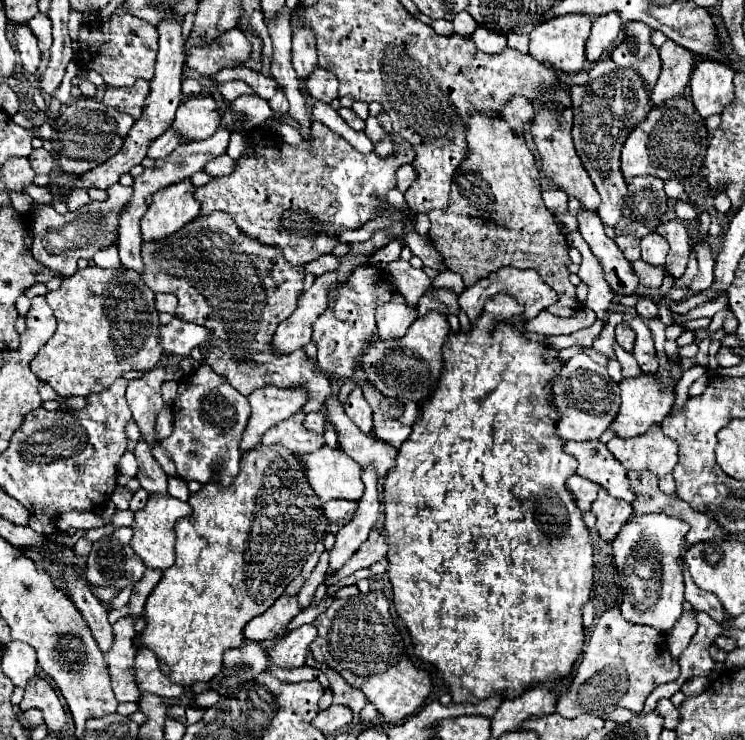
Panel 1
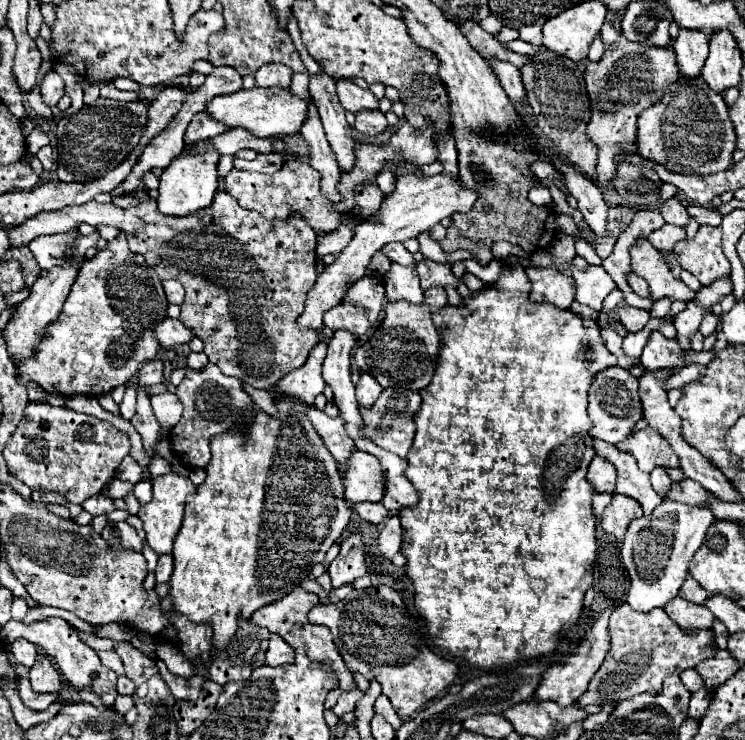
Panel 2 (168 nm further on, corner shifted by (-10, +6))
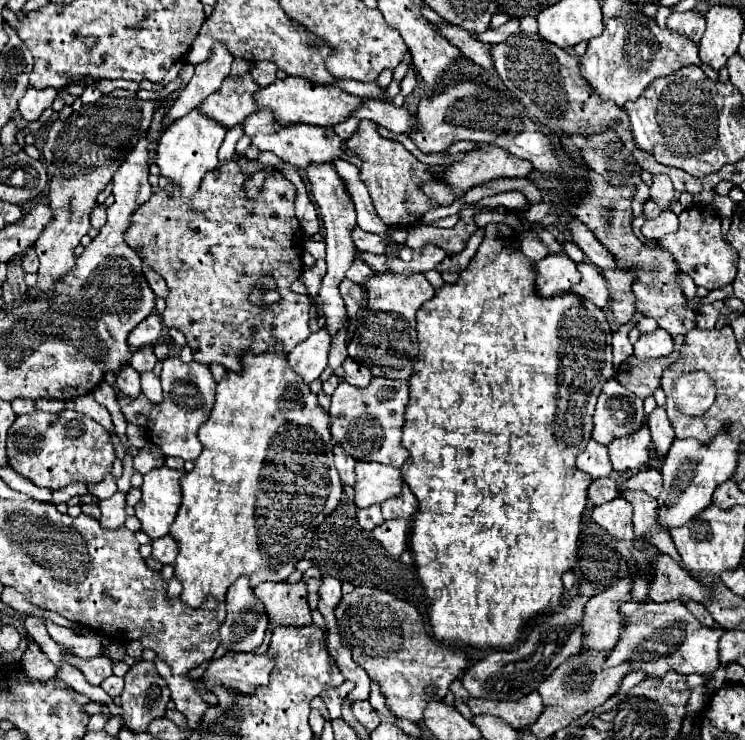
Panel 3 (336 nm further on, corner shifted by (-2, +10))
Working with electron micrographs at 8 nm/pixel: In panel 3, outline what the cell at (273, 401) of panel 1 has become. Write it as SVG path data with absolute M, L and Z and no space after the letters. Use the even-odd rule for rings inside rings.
M320 328L288 354L290 368L304 380L304 384L312 384L314 380L318 380L318 376L328 366L328 348L330 336L328 332L324 332L324 328Z

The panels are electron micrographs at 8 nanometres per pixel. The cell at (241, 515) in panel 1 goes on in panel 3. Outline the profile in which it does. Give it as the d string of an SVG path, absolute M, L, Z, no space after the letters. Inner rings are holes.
M266 352L264 356L244 354L244 368L242 368L242 372L240 374L228 372L228 376L222 382L218 382L218 386L216 386L216 404L212 408L212 416L198 430L198 440L202 442L202 454L194 462L196 464L194 470L188 472L182 478L182 504L180 504L180 510L178 510L178 516L176 516L174 524L170 526L170 534L178 542L178 558L174 562L174 578L182 584L180 598L182 598L184 604L188 604L190 608L200 608L210 596L214 600L218 600L218 602L224 602L228 586L232 582L236 582L240 576L248 576L252 588L262 584L262 582L266 582L266 580L284 582L294 572L296 562L306 558L312 564L316 564L322 574L340 576L342 582L352 582L354 586L364 584L364 586L372 586L372 588L380 588L380 590L392 592L400 600L408 600L412 606L416 606L418 610L424 612L424 606L426 606L424 604L424 590L422 590L422 584L420 584L420 580L416 576L416 568L414 566L408 566L408 564L400 562L398 558L386 554L384 548L380 548L380 544L374 540L374 536L368 530L362 530L356 520L348 520L348 518L340 518L340 522L328 522L326 520L338 508L338 504L342 500L342 480L340 480L340 476L338 476L338 472L334 468L334 458L332 458L332 444L334 442L332 442L332 436L330 436L330 416L320 408L316 396L300 380L300 376L296 376L288 368L284 352Z

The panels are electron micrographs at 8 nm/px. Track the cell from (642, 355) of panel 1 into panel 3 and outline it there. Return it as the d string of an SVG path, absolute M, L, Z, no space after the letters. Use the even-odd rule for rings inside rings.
M662 328L648 332L648 334L640 334L638 342L634 344L634 356L640 360L662 358L662 356L668 356L672 352L674 352L674 340Z

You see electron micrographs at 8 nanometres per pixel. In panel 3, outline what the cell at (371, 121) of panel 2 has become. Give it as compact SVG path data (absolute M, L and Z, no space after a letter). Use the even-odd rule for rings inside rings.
M360 120L356 132L346 140L348 150L352 150L356 156L362 158L360 178L370 190L372 202L384 224L388 226L412 226L418 222L424 212L430 208L436 208L436 204L428 204L424 200L424 194L420 192L420 180L428 180L428 176L434 176L428 166L424 166L412 152L408 152L400 142L392 142L388 138L382 138L378 132L378 124L372 120Z

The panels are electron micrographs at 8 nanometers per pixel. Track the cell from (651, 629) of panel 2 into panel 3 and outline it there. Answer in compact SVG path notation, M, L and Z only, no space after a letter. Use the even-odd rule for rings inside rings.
M624 602L618 610L624 618L620 638L604 660L604 668L620 666L626 662L630 672L644 672L646 676L664 676L670 670L678 674L706 674L718 668L718 640L724 634L720 626L702 626L684 604L680 602Z

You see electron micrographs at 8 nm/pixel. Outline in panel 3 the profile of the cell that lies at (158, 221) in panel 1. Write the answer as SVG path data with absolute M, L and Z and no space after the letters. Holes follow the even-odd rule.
M194 108L192 112L188 112L188 116L176 120L176 124L170 124L162 132L158 140L158 154L156 154L160 176L166 178L170 184L178 186L182 196L192 198L198 192L204 174L214 170L220 164L216 154L224 140L224 134L226 134L226 128L222 128L214 120L208 120L206 116L200 116L198 108Z

